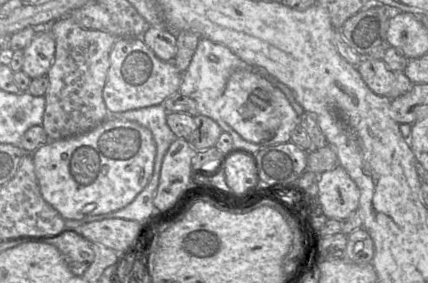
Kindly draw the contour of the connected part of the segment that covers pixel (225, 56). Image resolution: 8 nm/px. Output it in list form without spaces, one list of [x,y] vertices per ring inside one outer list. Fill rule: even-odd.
[[[201,38],[199,41],[192,60],[187,70],[183,73],[179,92],[189,98],[192,98],[196,102],[199,115],[213,119],[221,127],[223,132],[228,133],[233,139],[235,148],[246,149],[257,153],[262,146],[243,139],[230,125],[223,120],[220,115],[222,96],[225,91],[226,83],[230,75],[236,70],[248,70],[263,77],[273,86],[282,91],[299,116],[304,114],[304,108],[297,102],[292,90],[287,85],[271,75],[265,68],[246,63],[236,54],[234,54],[228,47],[215,43],[206,38]]]

